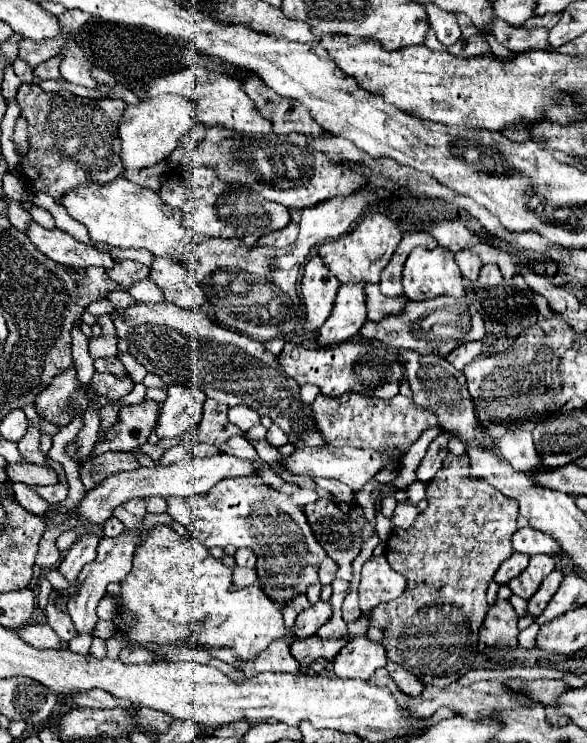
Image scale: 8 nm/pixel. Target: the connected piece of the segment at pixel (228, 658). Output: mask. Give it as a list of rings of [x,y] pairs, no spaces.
[[[283,638],[273,640],[265,650],[261,650],[253,660],[239,660],[239,656],[229,648],[209,648],[213,658],[219,658],[233,668],[241,670],[247,678],[257,676],[259,672],[293,672],[297,674],[297,662],[289,656],[289,644]]]

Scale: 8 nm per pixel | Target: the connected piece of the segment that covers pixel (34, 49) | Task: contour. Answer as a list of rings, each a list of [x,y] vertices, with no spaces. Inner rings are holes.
[[[59,36],[59,38],[51,38],[51,40],[41,40],[41,42],[35,42],[35,40],[29,40],[29,38],[23,38],[21,44],[19,44],[19,56],[31,66],[39,66],[41,62],[53,58],[53,56],[59,56],[63,50],[63,46],[67,46],[67,38]]]

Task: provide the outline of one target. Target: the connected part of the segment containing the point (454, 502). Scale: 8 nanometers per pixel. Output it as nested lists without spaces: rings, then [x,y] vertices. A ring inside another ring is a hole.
[[[451,452],[443,458],[443,466],[437,472],[437,476],[431,480],[431,484],[427,484],[427,502],[429,506],[419,514],[419,518],[411,528],[391,530],[385,556],[391,568],[405,576],[407,588],[397,600],[389,604],[381,604],[377,612],[369,614],[371,626],[367,638],[379,642],[385,648],[387,658],[391,662],[403,666],[407,672],[417,676],[423,684],[447,688],[449,684],[457,682],[459,676],[469,672],[471,664],[475,662],[479,628],[489,610],[485,592],[501,562],[513,554],[511,536],[517,532],[515,520],[519,508],[517,504],[513,504],[513,500],[501,496],[501,492],[489,488],[489,484],[483,484],[481,480],[473,480],[469,476],[467,456],[459,458],[453,456]],[[437,482],[445,482],[449,486],[445,494],[431,492],[433,484]]]

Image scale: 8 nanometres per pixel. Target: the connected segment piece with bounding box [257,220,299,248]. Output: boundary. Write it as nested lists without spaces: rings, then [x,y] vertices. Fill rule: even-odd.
[[[293,220],[283,230],[277,230],[277,232],[271,232],[271,234],[263,236],[257,244],[261,244],[261,246],[273,246],[273,248],[285,248],[285,246],[291,246],[295,242],[297,232],[299,232],[299,224]]]

